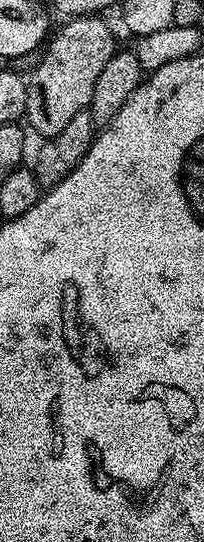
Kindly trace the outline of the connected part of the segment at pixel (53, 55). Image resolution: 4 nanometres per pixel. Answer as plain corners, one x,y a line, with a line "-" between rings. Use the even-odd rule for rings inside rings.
71,16
64,22
67,23
56,34
54,31
50,35
42,51
43,59
36,64
35,71
27,78
29,104
25,122
37,133
43,134
44,139
52,138
57,132
61,132
61,128
65,128
65,124
69,124
69,120
73,120
77,112
90,107
97,76
101,76
105,64
109,64
109,60
117,52
115,34
103,16

